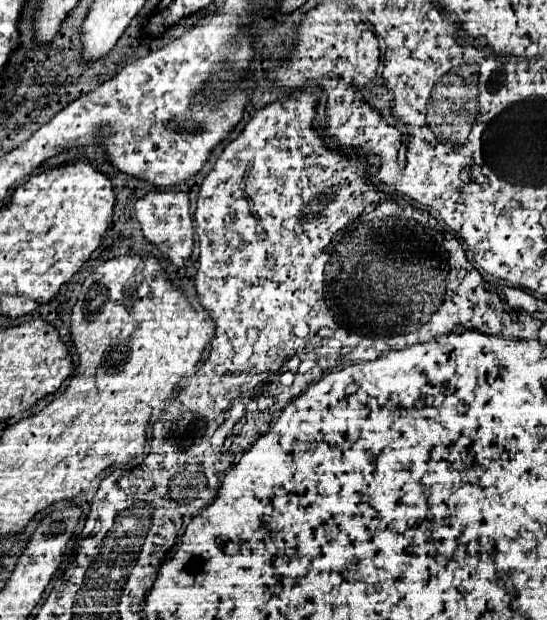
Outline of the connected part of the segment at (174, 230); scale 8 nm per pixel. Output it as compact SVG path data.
M150 191L146 197L136 201L136 217L142 225L142 233L148 243L156 245L162 257L170 259L176 267L184 267L194 249L194 225L190 217L190 201L186 193L162 193Z

